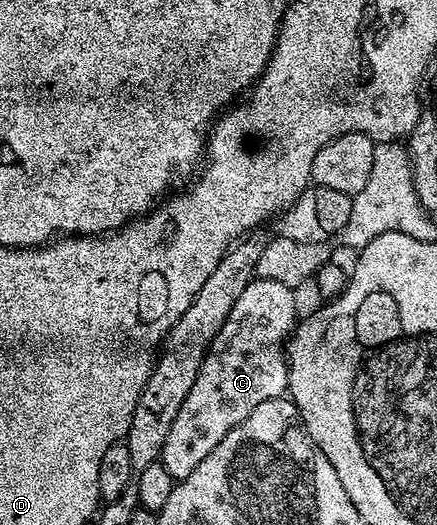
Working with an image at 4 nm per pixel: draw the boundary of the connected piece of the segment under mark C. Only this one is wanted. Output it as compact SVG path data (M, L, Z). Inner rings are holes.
M254 279L239 293L239 301L231 305L227 321L211 341L199 377L191 385L191 393L183 397L179 415L171 424L171 433L163 441L159 462L174 481L191 477L195 469L263 401L280 399L289 390L287 340L298 322L294 288L270 279Z

